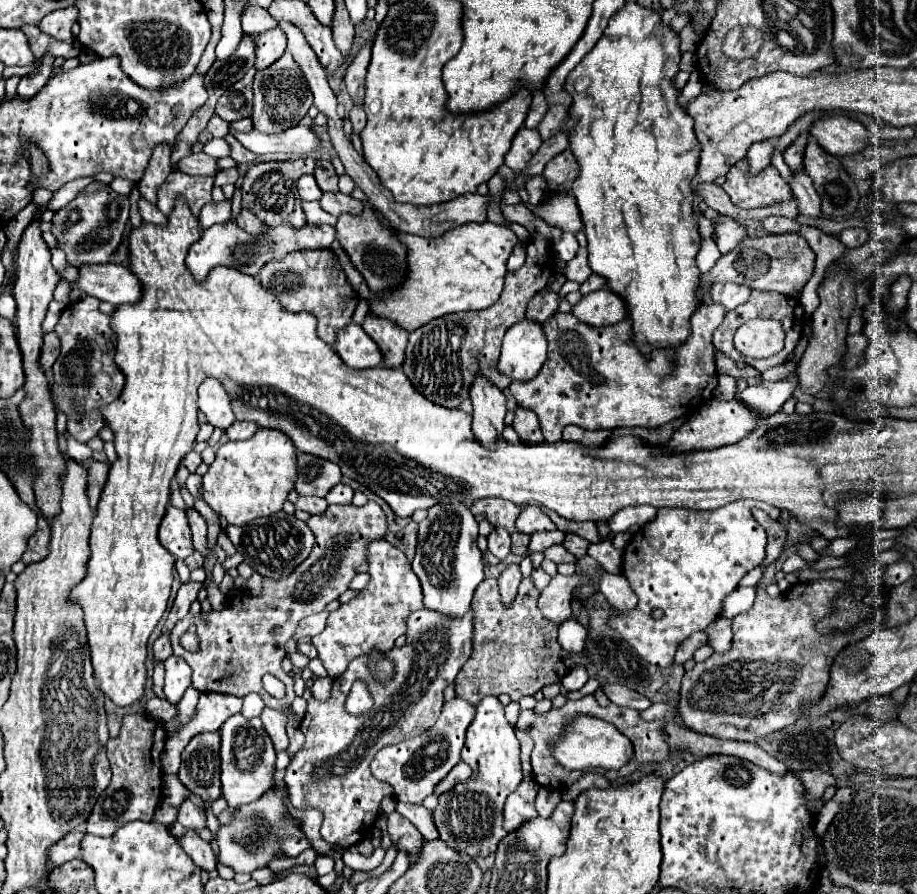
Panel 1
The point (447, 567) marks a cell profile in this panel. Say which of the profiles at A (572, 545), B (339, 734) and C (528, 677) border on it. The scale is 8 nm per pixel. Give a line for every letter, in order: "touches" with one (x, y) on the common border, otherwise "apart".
A: apart
B: touches (445, 613)
C: touches (474, 593)

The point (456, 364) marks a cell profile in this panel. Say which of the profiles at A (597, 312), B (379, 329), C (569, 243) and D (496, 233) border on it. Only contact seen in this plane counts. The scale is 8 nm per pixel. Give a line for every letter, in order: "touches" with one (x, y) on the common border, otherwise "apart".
A: apart
B: touches (405, 349)
C: touches (554, 251)
D: touches (466, 310)

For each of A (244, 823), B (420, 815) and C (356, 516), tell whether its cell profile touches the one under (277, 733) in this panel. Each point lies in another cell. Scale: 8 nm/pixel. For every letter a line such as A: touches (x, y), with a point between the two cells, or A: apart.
A: apart
B: apart
C: touches (273, 708)

